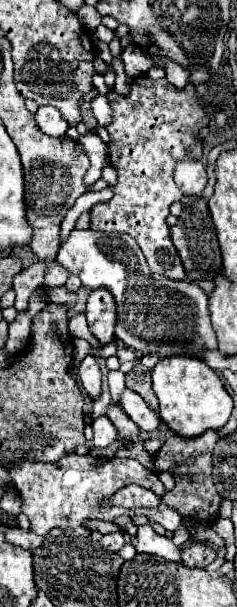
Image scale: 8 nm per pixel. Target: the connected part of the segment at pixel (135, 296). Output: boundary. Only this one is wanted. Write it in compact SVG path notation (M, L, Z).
M74 229L62 241L56 263L80 277L84 287L106 287L118 305L116 337L128 347L146 353L194 355L198 349L218 349L210 323L208 295L190 281L172 281L152 273L138 243L128 235Z

